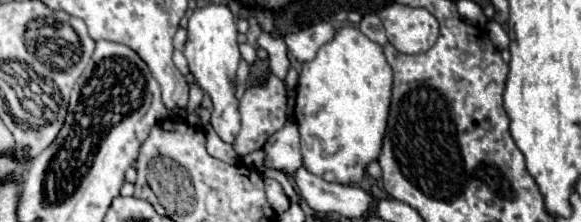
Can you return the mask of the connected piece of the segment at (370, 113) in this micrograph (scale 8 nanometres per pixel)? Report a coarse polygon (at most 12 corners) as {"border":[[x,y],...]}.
{"border":[[357,26],[303,64],[303,166],[357,184],[393,72]]}

